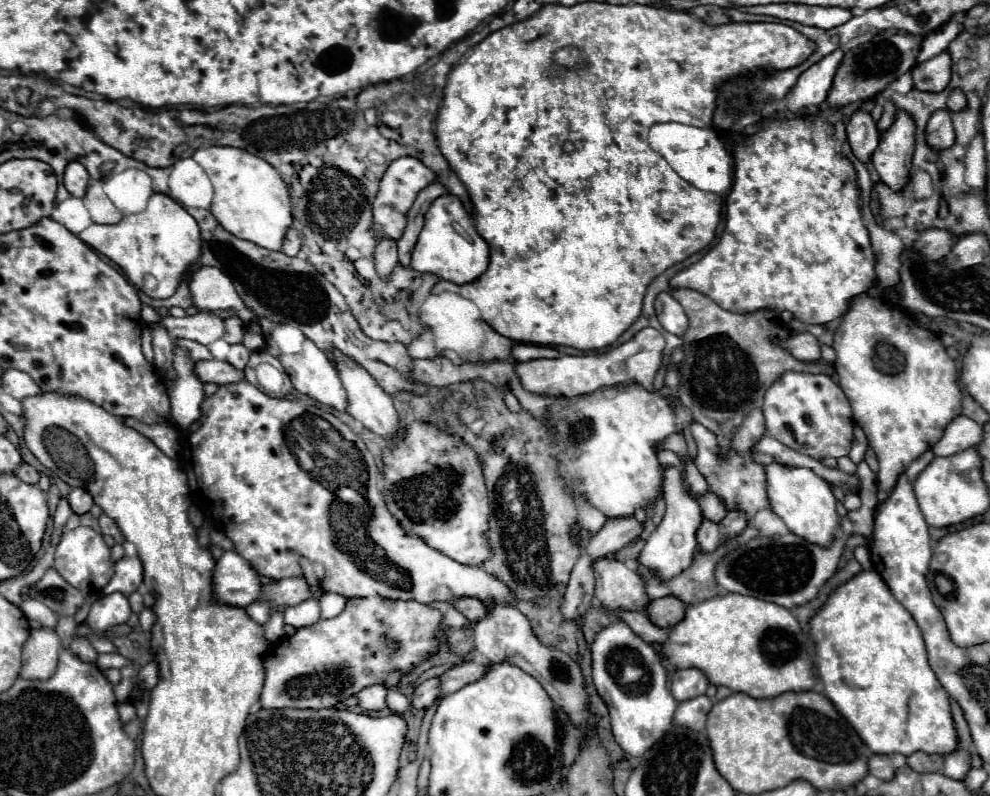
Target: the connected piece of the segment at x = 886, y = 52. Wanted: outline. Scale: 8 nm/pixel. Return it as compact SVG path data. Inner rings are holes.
M881 32L871 42L847 50L835 72L833 86L825 102L829 104L831 110L837 110L857 102L873 100L879 92L883 92L893 82L893 72L897 80L901 74L909 72L917 64L919 50L921 44L917 44L917 38L913 38L911 34L889 34L889 32Z

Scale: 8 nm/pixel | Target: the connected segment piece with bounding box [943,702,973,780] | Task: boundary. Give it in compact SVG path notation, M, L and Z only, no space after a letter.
M953 702L953 716L955 716L955 724L957 724L957 732L959 732L959 750L949 754L945 758L945 764L943 764L943 774L947 778L953 778L953 780L963 780L965 774L969 772L971 768L971 762L969 762L969 748L973 746L971 744L971 734L969 734L969 728L965 726L963 722L963 710L959 708L957 702Z

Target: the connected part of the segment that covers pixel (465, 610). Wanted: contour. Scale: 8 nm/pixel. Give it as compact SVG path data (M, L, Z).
M455 598L451 600L451 604L465 616L469 618L471 622L477 622L477 618L481 618L481 614L485 614L485 610L481 610L481 602L477 598Z

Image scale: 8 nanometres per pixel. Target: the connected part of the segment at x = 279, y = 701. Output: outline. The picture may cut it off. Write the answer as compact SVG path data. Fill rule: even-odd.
M377 596L355 598L353 602L347 602L345 610L339 616L331 620L319 620L313 626L297 630L291 638L285 638L271 654L267 654L265 684L261 690L259 704L261 708L297 708L297 710L333 708L341 700L357 694L357 690L371 684L385 682L387 672L391 670L409 672L423 658L433 654L437 650L435 634L437 634L439 622L441 622L439 610L419 604L419 602L389 602ZM383 636L389 636L401 642L401 650L397 650L397 654L389 654L387 646L383 644Z

